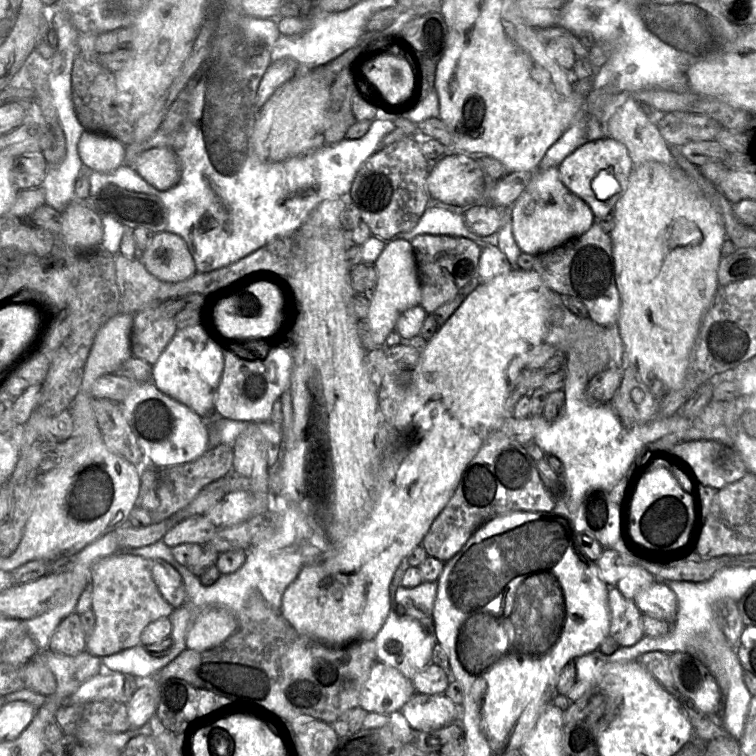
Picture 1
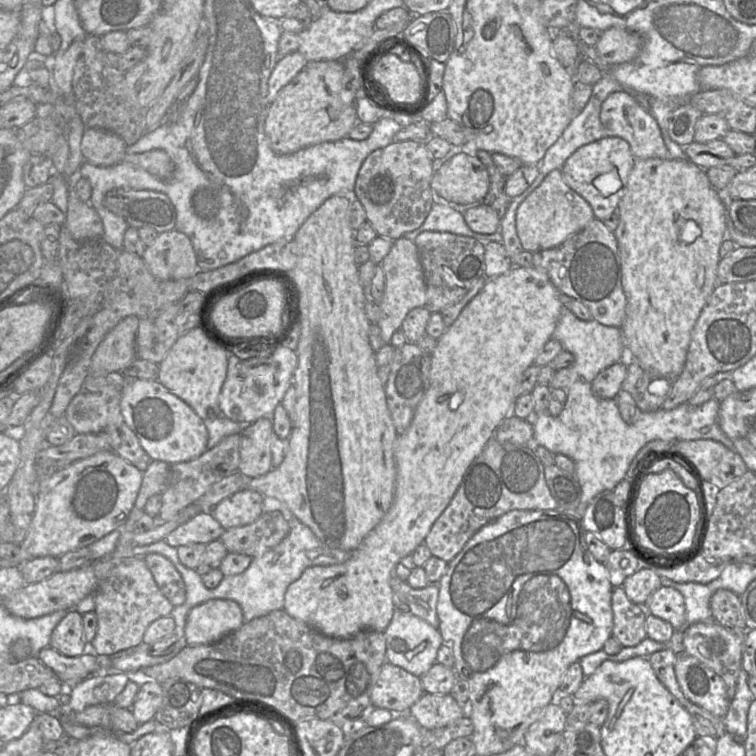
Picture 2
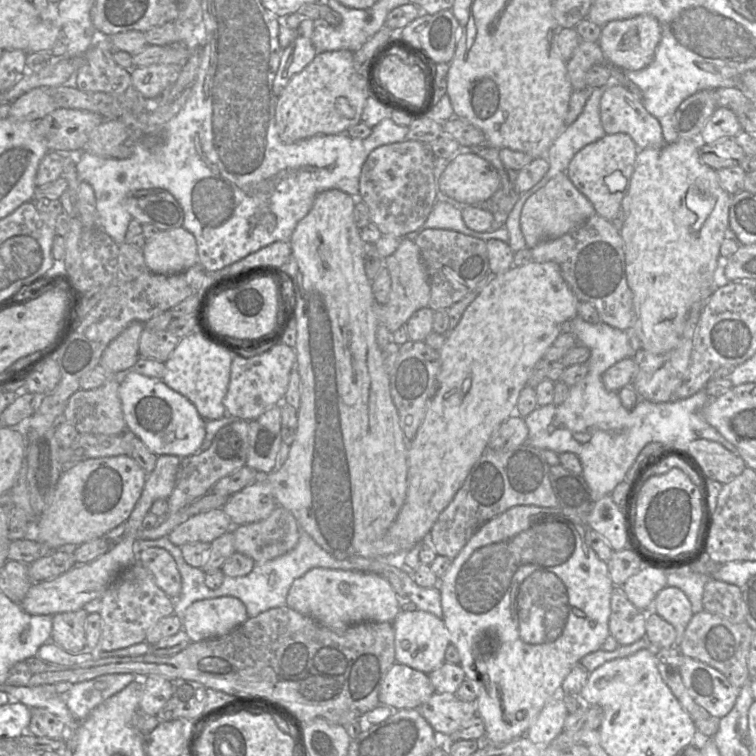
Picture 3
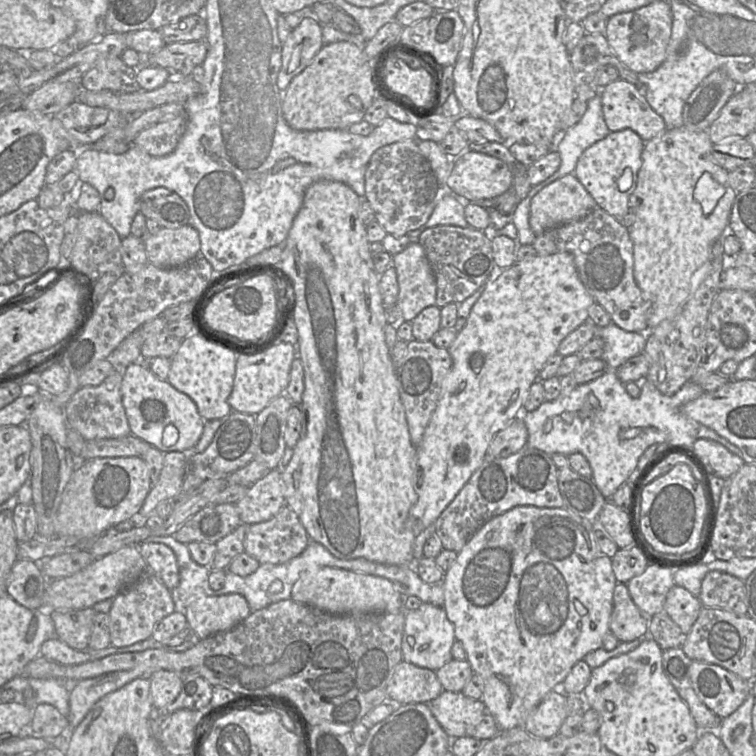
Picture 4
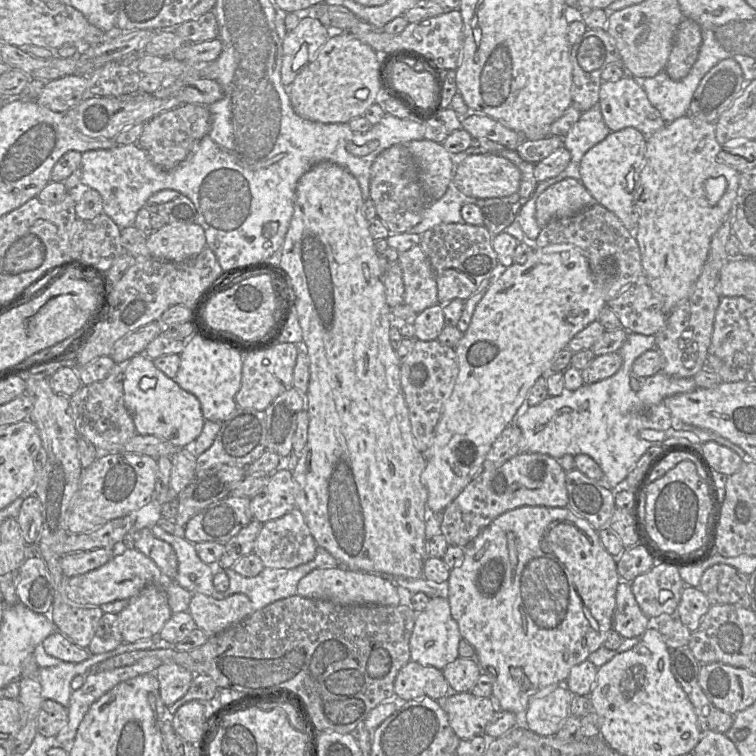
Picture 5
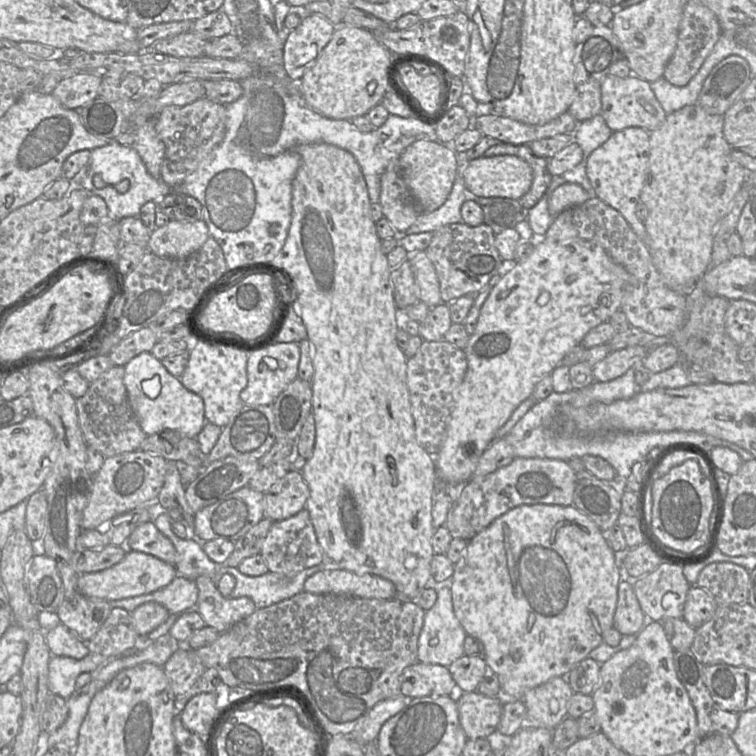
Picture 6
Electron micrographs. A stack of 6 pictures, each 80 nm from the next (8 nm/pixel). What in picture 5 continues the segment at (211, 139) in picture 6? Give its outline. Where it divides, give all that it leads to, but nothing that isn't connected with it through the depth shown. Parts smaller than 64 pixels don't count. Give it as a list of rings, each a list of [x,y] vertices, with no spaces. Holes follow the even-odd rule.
[[[182,104],[166,110],[149,120],[140,135],[137,145],[142,148],[152,163],[164,171],[173,170],[184,161],[199,141],[211,128],[208,106],[201,104]]]

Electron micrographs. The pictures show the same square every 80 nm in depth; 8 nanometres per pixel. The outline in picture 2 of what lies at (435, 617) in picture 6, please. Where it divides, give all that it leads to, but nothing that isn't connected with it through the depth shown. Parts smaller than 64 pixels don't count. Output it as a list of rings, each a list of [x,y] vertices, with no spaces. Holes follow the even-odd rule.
[[[394,593],[393,603],[395,611],[390,624],[384,631],[386,660],[388,663],[399,666],[409,673],[420,677],[436,663],[438,650],[444,642],[438,628],[431,626],[425,620],[410,612],[404,613],[398,610],[395,597],[396,594]]]

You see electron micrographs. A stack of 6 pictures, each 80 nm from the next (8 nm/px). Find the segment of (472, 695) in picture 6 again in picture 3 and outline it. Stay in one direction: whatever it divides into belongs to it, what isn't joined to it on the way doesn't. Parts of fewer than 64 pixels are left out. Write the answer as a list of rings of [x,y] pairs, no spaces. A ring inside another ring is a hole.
[[[435,692],[418,709],[442,739],[447,739],[477,715],[476,704],[461,700],[455,693]]]

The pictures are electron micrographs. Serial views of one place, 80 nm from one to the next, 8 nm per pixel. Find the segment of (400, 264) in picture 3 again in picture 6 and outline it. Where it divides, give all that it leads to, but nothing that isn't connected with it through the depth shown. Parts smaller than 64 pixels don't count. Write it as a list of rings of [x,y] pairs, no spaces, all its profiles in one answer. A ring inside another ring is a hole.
[[[425,251],[409,252],[407,259],[415,276],[419,288],[420,301],[427,304],[430,308],[437,306],[442,302],[440,293],[440,282],[431,260]]]

